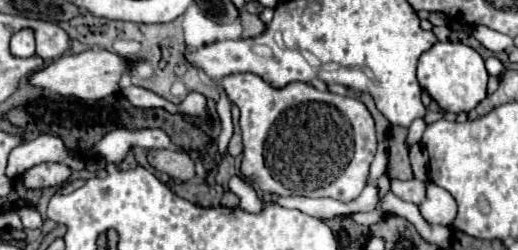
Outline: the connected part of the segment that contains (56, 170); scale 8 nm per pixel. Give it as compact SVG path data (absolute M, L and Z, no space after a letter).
M38 163L26 169L26 173L22 173L22 185L26 189L64 187L70 181L72 171L74 169L70 169L64 163Z

